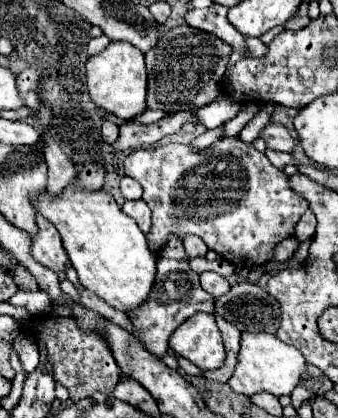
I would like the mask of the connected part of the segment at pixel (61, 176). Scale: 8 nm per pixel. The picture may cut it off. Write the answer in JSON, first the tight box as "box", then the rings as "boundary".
{"box":[42,134,76,194],"boundary":[[[46,134],[42,138],[46,140],[44,160],[48,164],[48,188],[46,190],[50,194],[60,194],[68,186],[68,182],[76,176],[76,168],[68,160],[68,156],[62,152],[58,142],[54,142],[54,138]]]}

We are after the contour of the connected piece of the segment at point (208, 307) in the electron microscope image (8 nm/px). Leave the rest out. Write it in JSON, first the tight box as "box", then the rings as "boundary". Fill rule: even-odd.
{"box":[128,258,214,358],"boundary":[[[158,258],[156,262],[156,278],[150,296],[146,302],[142,302],[134,312],[128,314],[132,328],[128,328],[128,334],[138,340],[150,354],[156,358],[162,358],[168,352],[168,340],[172,332],[190,316],[198,312],[210,312],[214,314],[214,298],[202,290],[198,274],[190,272],[190,266],[186,260],[168,260]]]}

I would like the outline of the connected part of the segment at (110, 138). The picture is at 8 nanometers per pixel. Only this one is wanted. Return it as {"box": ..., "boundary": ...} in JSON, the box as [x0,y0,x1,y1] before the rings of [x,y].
{"box":[102,120,118,144],"boundary":[[[104,120],[102,124],[102,138],[106,144],[114,144],[118,138],[118,124],[114,124],[112,120]]]}

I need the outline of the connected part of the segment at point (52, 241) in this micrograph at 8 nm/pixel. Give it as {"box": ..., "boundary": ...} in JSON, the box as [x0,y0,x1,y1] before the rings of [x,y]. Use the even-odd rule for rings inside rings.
{"box":[32,216,70,274],"boundary":[[[38,216],[36,224],[38,224],[40,230],[32,238],[32,256],[34,256],[34,260],[40,262],[42,266],[50,268],[56,274],[66,272],[70,260],[66,256],[66,250],[62,246],[58,230],[44,216]]]}

